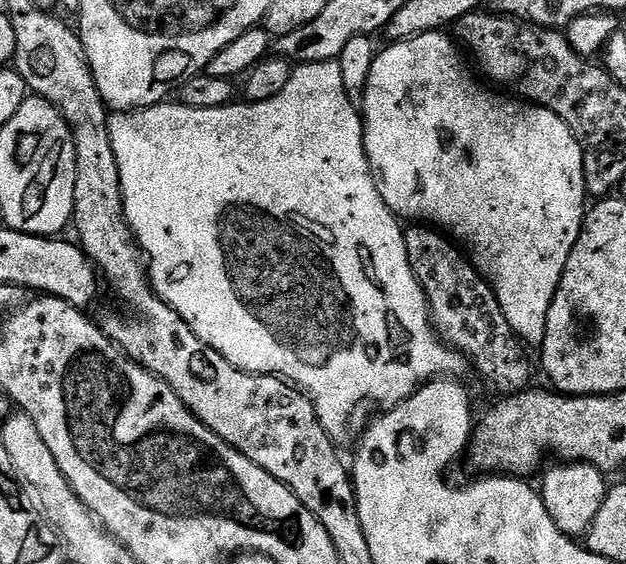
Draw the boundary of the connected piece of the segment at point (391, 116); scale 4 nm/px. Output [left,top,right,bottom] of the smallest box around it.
[360,32,588,347]

